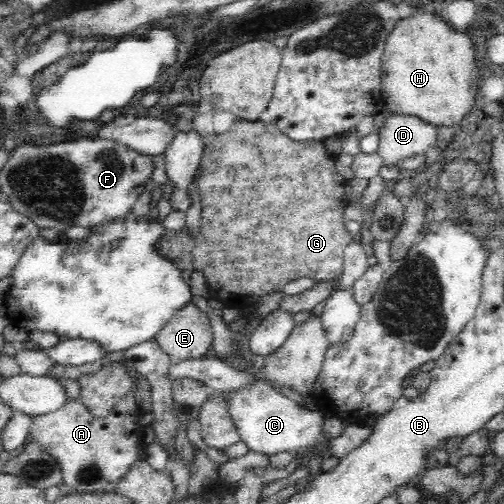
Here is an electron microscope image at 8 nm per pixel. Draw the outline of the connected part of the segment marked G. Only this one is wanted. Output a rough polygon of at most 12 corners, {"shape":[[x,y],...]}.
{"shape":[[265,118],[206,144],[155,254],[253,301],[343,272],[346,179]]}

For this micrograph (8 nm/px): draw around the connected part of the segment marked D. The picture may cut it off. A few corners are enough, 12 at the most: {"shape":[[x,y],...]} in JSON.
{"shape":[[391,113],[378,134],[383,164],[425,153],[436,128],[410,114]]}

